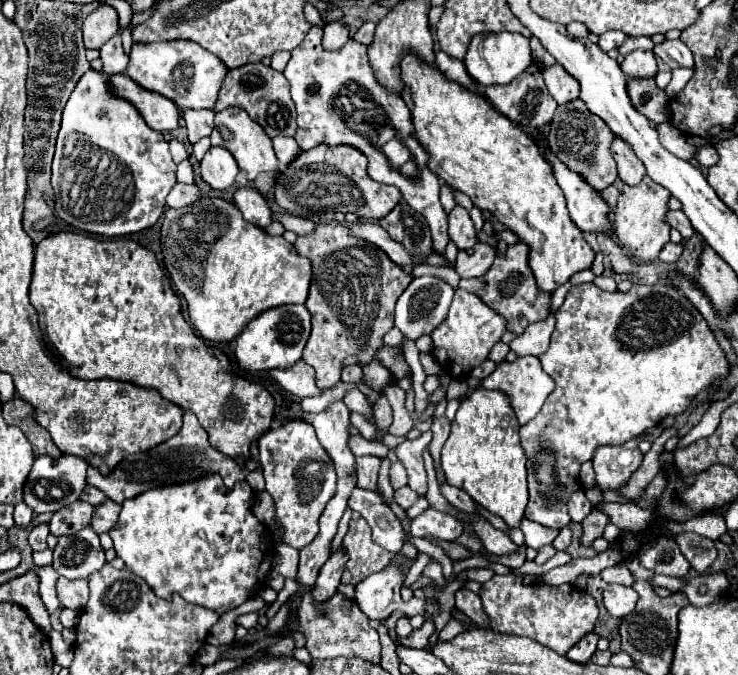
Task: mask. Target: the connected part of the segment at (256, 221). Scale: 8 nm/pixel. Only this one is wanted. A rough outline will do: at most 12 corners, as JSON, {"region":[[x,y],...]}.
{"region":[[253,187],[235,193],[235,205],[261,229],[271,223],[267,201]]}

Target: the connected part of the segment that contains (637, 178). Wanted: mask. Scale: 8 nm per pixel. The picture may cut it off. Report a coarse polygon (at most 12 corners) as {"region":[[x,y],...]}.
{"region":[[619,139],[611,145],[617,175],[625,185],[645,177],[643,163]]}

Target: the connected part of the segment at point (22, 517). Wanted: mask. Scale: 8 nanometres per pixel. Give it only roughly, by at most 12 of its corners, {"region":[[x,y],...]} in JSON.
{"region":[[25,503],[15,505],[15,525],[27,527],[33,511]]}

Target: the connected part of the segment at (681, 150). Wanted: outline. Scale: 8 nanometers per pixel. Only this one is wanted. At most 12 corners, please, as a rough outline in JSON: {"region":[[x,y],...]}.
{"region":[[671,125],[657,127],[661,145],[681,159],[693,159],[693,145]]}

